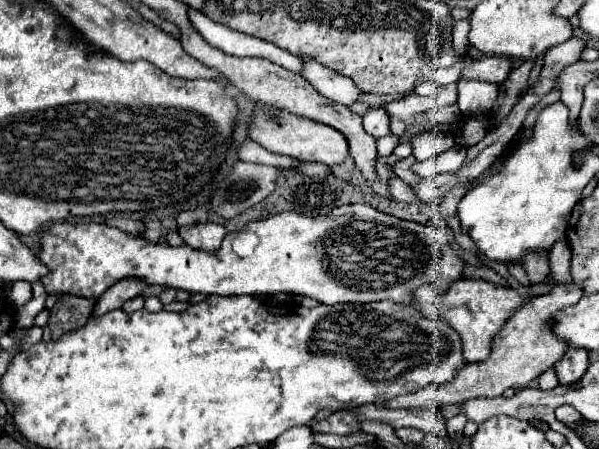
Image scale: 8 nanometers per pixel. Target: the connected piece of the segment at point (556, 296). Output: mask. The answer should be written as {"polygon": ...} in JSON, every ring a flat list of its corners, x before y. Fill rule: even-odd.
{"polygon":[[556,285,550,293,530,299,524,307,520,307,500,329,500,333,492,339,492,351,484,361,478,363,464,363,452,381,448,383,430,383,428,387,410,393,400,395,384,403,384,407,390,409,442,409,446,405,458,405,470,397,498,397,508,387,520,389,526,387,530,381,534,381,540,373,554,367,554,363,564,355,568,349,566,343,562,343,552,331,550,331,550,317,554,311,560,311,562,307,570,307,572,303,578,303,582,297,582,291,578,291,578,285,572,287,560,287]]}

